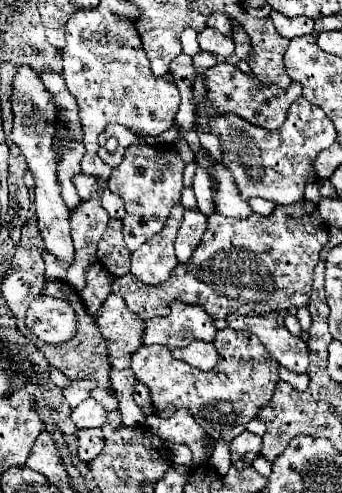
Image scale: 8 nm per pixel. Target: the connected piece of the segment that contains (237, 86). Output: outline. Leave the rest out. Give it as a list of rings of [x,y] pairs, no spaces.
[[[218,64],[214,68],[208,68],[208,72],[204,72],[204,74],[206,74],[206,84],[208,84],[208,98],[206,98],[206,102],[202,106],[198,106],[194,126],[196,128],[202,126],[208,132],[210,132],[208,114],[216,116],[216,114],[224,114],[224,112],[244,116],[248,122],[252,122],[256,126],[262,126],[267,130],[276,130],[284,124],[290,104],[302,94],[300,86],[296,86],[296,88],[290,86],[286,92],[282,92],[278,88],[272,88],[272,86],[264,88],[264,84],[260,84],[256,78],[242,74],[232,64]]]

